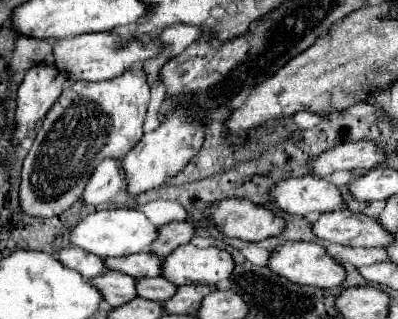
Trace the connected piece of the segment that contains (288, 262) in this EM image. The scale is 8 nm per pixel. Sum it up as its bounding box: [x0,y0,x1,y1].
[268,243,346,287]

